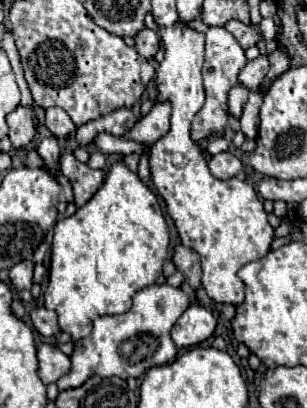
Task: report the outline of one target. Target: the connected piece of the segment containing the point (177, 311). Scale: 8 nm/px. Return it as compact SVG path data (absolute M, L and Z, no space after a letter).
M153 284L147 286L133 296L133 306L125 314L115 316L99 316L93 322L93 330L87 338L73 342L71 352L71 370L57 380L59 390L69 390L81 386L87 378L93 374L99 376L119 376L123 380L127 378L139 378L143 372L147 372L153 366L169 364L177 356L177 348L169 336L173 324L177 318L187 310L189 296L175 286L169 284Z

